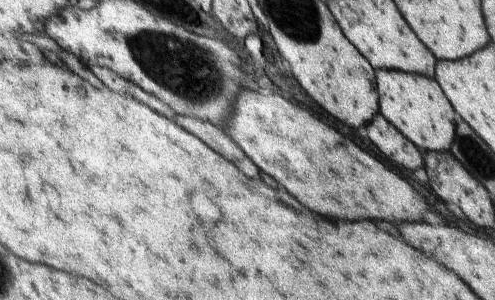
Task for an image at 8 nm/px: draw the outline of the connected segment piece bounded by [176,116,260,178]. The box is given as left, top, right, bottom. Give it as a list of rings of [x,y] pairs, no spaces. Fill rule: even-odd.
[[[178,116],[176,120],[178,120],[178,124],[182,128],[186,128],[194,136],[198,136],[212,150],[216,150],[218,154],[222,154],[224,158],[228,158],[242,174],[246,174],[248,178],[260,178],[260,170],[250,162],[248,156],[244,156],[244,152],[230,140],[225,132],[222,132],[220,126],[211,124],[209,121],[202,121],[201,119],[198,120],[188,116]]]

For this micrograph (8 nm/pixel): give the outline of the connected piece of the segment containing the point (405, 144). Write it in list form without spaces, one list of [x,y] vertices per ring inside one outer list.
[[[378,114],[368,126],[368,136],[376,150],[388,162],[414,172],[424,167],[424,152],[420,151],[410,140],[407,140],[392,124]]]

